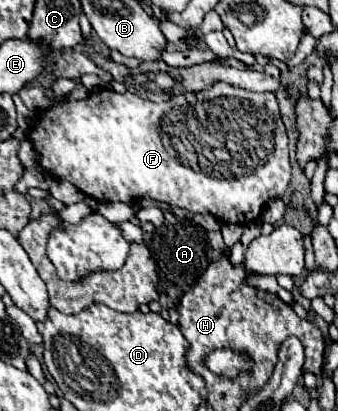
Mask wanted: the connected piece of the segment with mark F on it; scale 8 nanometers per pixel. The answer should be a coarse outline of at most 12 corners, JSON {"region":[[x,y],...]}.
{"region":[[102,89],[38,115],[96,201],[248,225],[290,181],[274,93]]}

